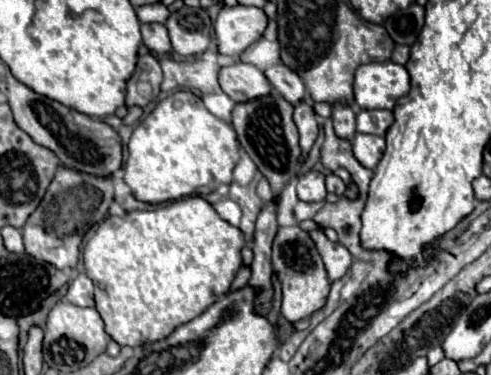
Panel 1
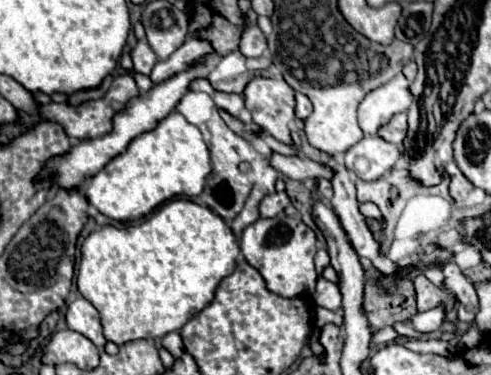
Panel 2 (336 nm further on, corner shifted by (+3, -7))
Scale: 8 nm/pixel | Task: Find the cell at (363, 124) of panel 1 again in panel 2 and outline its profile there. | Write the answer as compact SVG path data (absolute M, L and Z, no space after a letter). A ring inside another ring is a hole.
M407 113L393 115L393 119L379 129L379 137L383 137L385 141L389 141L393 145L403 143L405 135L407 135Z

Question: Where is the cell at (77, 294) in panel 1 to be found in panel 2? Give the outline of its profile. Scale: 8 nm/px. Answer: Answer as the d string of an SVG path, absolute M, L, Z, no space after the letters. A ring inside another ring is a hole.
M77 297L69 309L67 309L67 325L71 331L77 331L85 335L89 341L93 341L99 349L105 347L107 339L101 333L101 323L99 323L99 313L97 309L83 297Z

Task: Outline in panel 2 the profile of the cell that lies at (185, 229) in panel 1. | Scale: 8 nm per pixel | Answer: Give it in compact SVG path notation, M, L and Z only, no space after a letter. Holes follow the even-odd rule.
M173 199L143 223L121 229L107 225L93 231L81 245L77 289L99 311L107 341L117 345L135 339L153 341L171 331L179 331L193 315L211 303L221 279L235 269L239 251L239 241L233 231L209 207L197 205L189 199Z

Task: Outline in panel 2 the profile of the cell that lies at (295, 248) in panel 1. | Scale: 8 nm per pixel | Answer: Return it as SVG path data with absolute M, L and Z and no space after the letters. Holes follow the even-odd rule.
M279 213L271 219L257 219L255 223L243 229L239 237L241 253L247 263L253 265L267 281L269 291L281 297L299 297L311 295L315 291L317 273L313 267L313 257L317 251L317 235L311 227L307 227L301 219L295 219L287 213Z

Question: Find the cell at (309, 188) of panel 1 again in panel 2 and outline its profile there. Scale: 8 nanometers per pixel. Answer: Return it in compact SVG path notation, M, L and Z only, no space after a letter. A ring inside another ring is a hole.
M273 193L273 195L267 195L259 201L259 215L261 217L275 217L277 213L281 213L287 205L289 205L289 197L287 193Z

